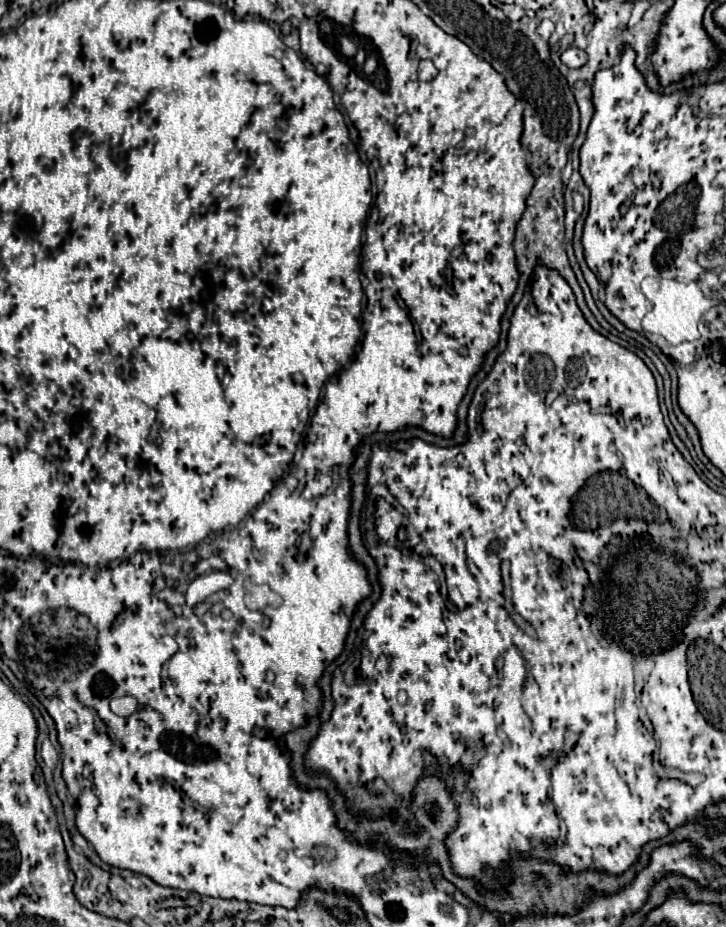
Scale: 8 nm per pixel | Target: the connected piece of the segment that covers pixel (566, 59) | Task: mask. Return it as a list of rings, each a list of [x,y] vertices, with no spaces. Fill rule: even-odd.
[[[568,48],[566,52],[562,52],[560,58],[568,68],[580,68],[586,64],[586,52],[580,48]]]

